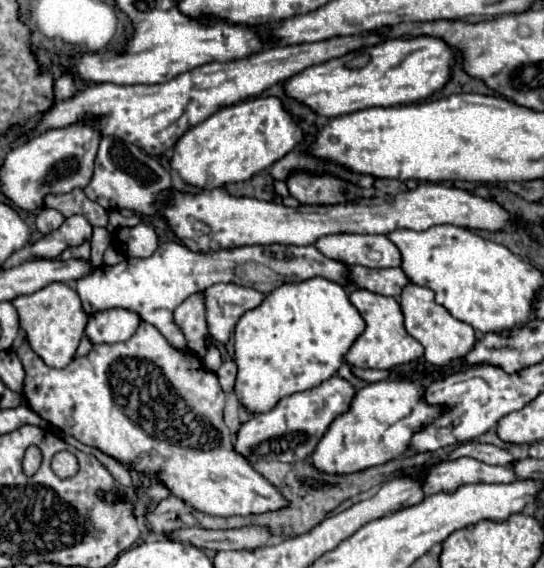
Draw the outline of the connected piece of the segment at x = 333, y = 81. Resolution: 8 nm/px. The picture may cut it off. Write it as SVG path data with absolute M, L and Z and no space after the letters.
M414 36L414 40L390 38L386 44L360 48L358 52L348 52L338 60L306 68L286 82L286 94L308 104L324 118L336 118L374 106L412 104L428 100L434 92L446 86L452 62L454 50L446 48L446 42L436 36Z

